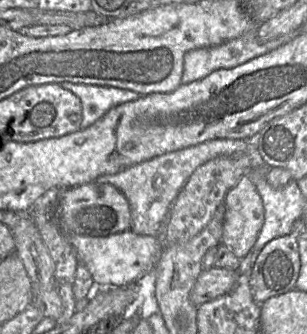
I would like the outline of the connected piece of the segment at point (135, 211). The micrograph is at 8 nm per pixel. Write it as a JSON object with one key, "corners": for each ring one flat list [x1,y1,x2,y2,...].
{"corners":[[214,139,156,156,115,174,101,175,95,182,111,184,125,195,130,206,131,231,139,235,156,237,162,223,167,220,173,202,190,176,198,167,220,156,233,158,246,156,249,159,249,171,259,169,267,174,270,167,262,159,254,140]]}

